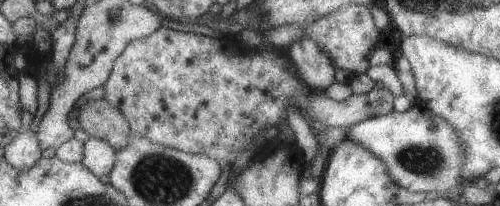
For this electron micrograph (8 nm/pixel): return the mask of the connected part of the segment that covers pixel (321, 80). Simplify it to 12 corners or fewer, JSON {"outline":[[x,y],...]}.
{"outline":[[310,38],[286,52],[296,76],[312,92],[334,81],[332,60]]}

